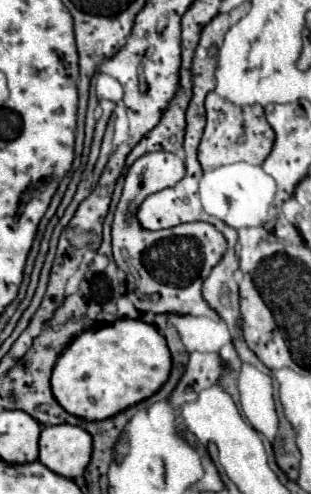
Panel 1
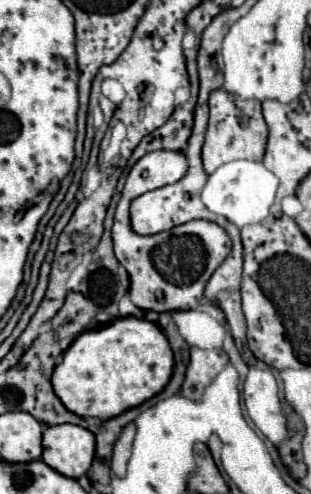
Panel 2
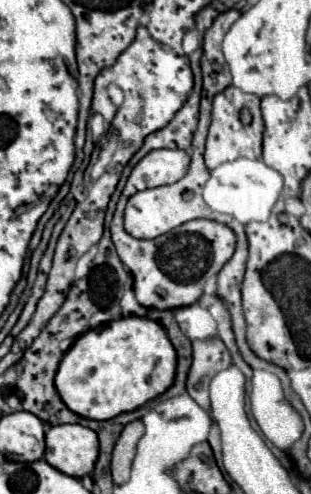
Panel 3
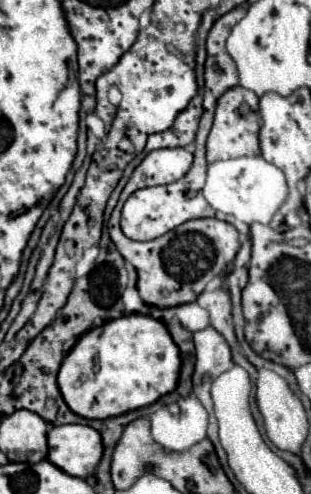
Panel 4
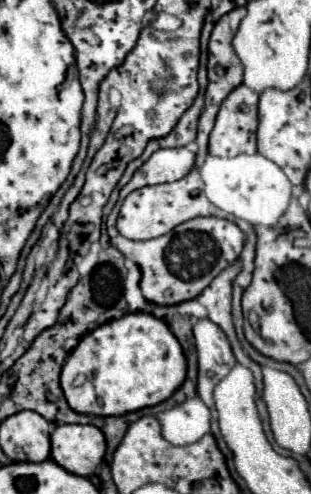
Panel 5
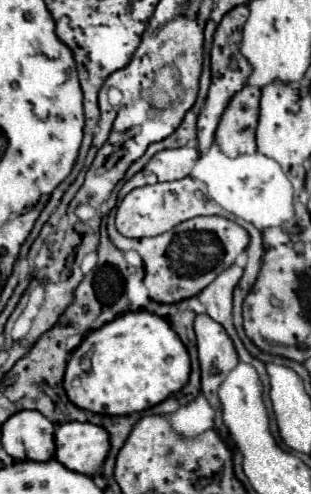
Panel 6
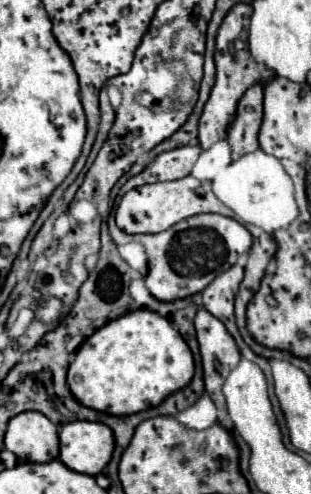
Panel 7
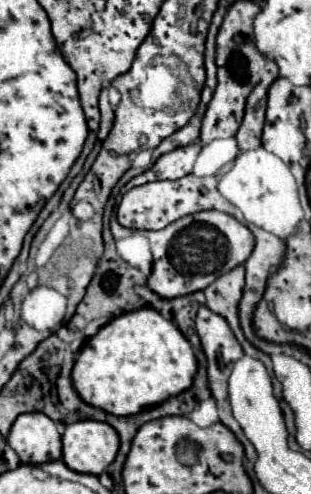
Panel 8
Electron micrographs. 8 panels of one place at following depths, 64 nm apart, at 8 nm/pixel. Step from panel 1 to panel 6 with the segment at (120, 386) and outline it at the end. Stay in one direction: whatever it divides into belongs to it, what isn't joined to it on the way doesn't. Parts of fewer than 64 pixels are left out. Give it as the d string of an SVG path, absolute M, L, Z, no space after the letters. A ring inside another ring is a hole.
M146 310L128 312L90 332L72 352L64 390L78 408L96 414L132 414L148 410L178 392L190 378L190 356L170 324Z

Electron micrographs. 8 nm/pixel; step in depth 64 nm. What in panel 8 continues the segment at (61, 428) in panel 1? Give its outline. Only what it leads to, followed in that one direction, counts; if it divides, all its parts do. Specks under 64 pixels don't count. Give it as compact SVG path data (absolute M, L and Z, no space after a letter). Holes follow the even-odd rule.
M80 420L66 426L62 434L62 460L68 468L84 474L102 474L120 448L118 432L98 420Z

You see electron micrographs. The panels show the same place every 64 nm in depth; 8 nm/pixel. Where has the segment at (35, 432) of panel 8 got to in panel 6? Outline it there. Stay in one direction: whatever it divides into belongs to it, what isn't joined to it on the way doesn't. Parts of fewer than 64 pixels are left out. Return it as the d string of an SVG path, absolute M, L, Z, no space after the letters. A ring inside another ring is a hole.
M18 412L2 426L2 448L14 460L46 462L56 454L54 424L40 412Z

